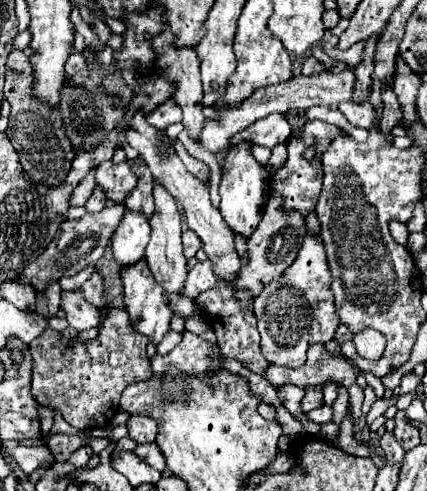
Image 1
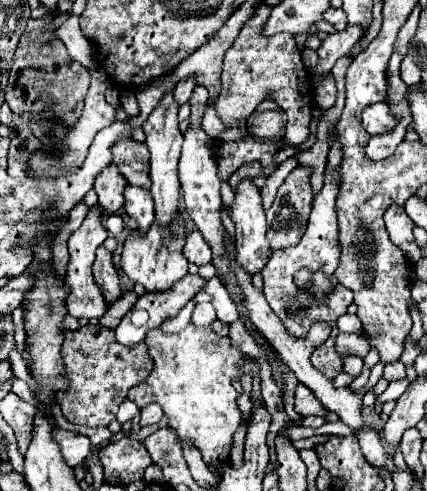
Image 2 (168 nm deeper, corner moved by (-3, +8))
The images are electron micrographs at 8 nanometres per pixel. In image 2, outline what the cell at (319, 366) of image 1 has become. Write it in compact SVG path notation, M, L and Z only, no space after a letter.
M362 332L360 334L338 334L336 336L336 352L344 360L346 356L360 356L364 358L368 354L368 342L364 340Z

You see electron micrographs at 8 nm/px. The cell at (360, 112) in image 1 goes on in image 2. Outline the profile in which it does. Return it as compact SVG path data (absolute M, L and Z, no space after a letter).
M376 102L376 104L370 104L368 108L364 108L362 126L368 134L374 136L374 134L392 130L396 126L396 118L388 112L388 106L384 102Z

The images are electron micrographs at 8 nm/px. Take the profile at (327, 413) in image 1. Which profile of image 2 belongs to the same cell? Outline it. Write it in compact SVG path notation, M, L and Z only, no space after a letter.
M188 324L178 334L152 330L146 336L146 344L154 360L154 370L144 382L130 388L128 400L138 408L152 402L160 404L168 418L168 428L176 432L178 440L190 440L210 468L222 470L228 464L234 432L242 422L250 422L238 408L238 392L232 380L260 372L260 366L244 358L238 348L232 348L228 338L216 334L210 326L198 328Z

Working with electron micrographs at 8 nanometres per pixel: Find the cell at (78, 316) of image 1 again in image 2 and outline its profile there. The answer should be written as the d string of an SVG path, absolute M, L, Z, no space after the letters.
M100 204L92 206L82 222L82 226L70 236L68 240L68 250L70 250L70 262L68 262L68 270L66 270L66 276L64 276L64 286L68 290L68 296L66 296L66 308L68 312L74 316L74 318L86 318L86 320L98 320L104 316L106 312L106 304L104 304L104 298L100 296L100 288L96 288L96 282L92 280L92 264L94 264L94 252L96 248L108 238L108 232L106 228L102 226L104 222L104 210Z

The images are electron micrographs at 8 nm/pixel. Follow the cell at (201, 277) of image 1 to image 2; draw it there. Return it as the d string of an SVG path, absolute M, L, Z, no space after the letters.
M186 274L182 280L178 280L168 292L154 292L154 294L144 294L144 296L140 296L138 300L136 300L136 304L126 312L126 316L122 318L122 322L118 324L118 328L116 328L116 340L120 342L120 344L126 344L126 346L132 346L132 344L136 344L136 342L140 342L140 340L144 340L146 338L146 334L150 332L150 330L154 330L154 328L158 328L160 326L160 322L166 318L166 316L176 316L188 302L190 302L190 298L192 296L196 296L198 292L202 292L204 290L204 286L206 286L206 278L202 278L200 274Z

